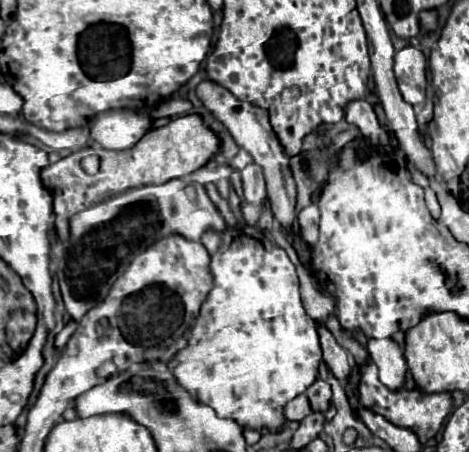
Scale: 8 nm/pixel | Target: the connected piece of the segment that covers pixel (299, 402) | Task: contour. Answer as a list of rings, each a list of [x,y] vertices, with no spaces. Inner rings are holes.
[[[299,394],[297,398],[293,398],[287,406],[285,406],[285,418],[287,420],[297,420],[301,422],[305,416],[311,414],[311,408],[309,408],[309,400],[305,394]]]

